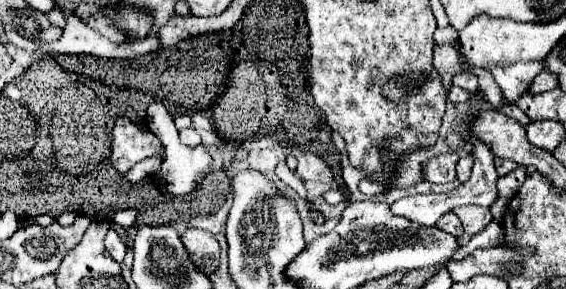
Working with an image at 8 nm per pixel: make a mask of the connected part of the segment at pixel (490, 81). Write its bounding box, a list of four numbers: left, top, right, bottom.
[460,58,506,110]

